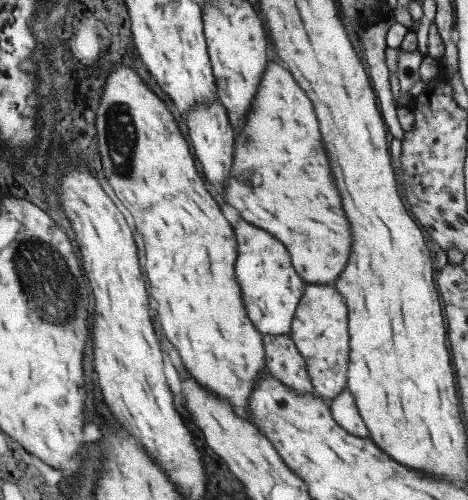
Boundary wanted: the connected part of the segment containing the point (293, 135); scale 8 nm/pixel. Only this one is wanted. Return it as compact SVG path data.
M275 60L269 61L269 65L264 68L260 80L259 88L256 89L253 100L251 101L250 109L244 116L242 129L238 133L234 132L235 152L233 152L233 158L228 172L228 176L230 177L226 178L221 196L224 198L226 204L230 204L239 212L241 219L266 230L268 233L271 233L271 236L274 236L283 244L290 256L290 263L294 271L305 284L333 284L337 275L343 270L344 264L347 262L348 252L350 251L350 228L348 228L348 222L343 214L342 208L340 208L339 193L334 185L334 180L328 167L328 160L325 157L325 150L322 145L321 135L311 101L306 97L306 94L299 88L297 83L295 83L291 73L284 66L283 68L277 66Z

